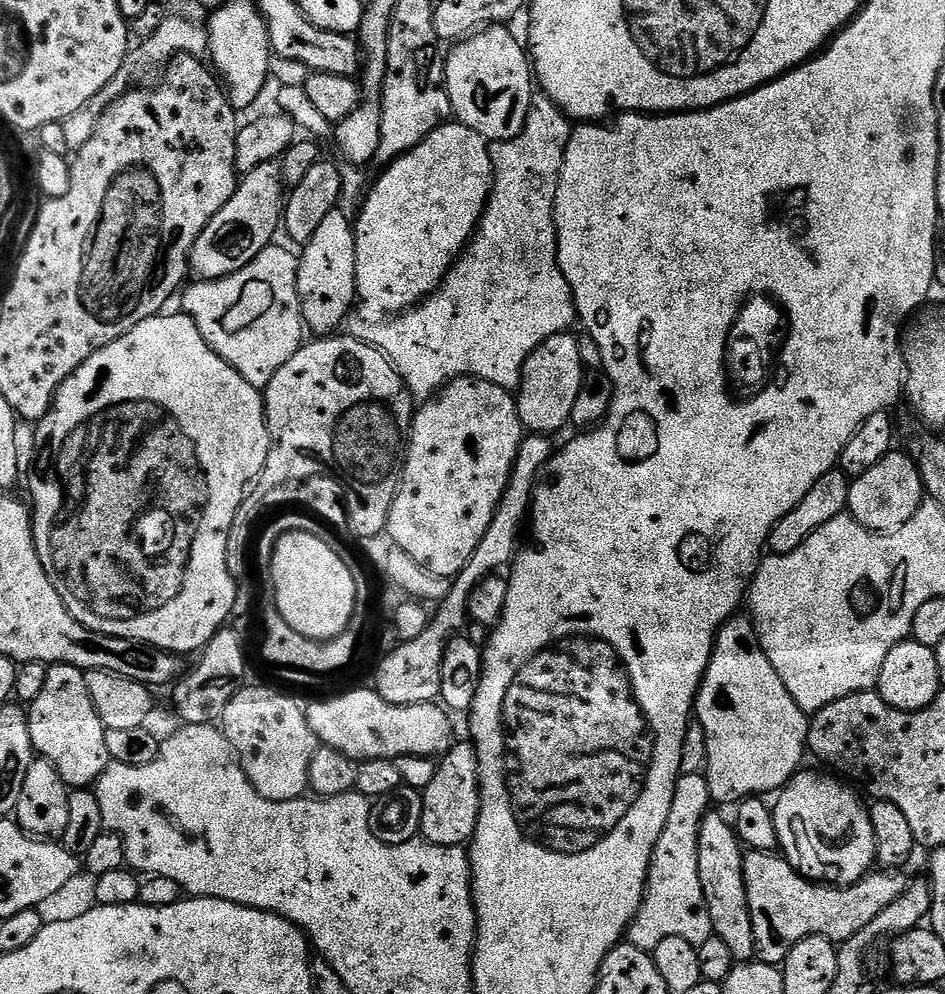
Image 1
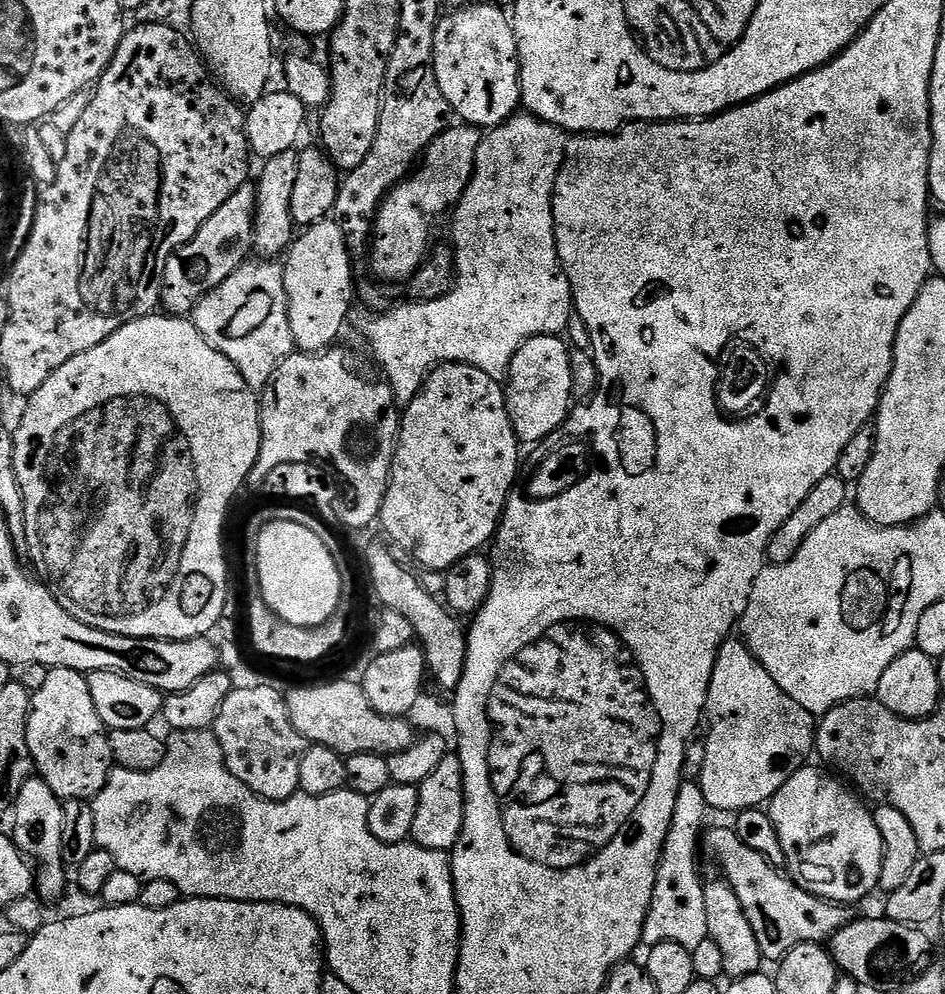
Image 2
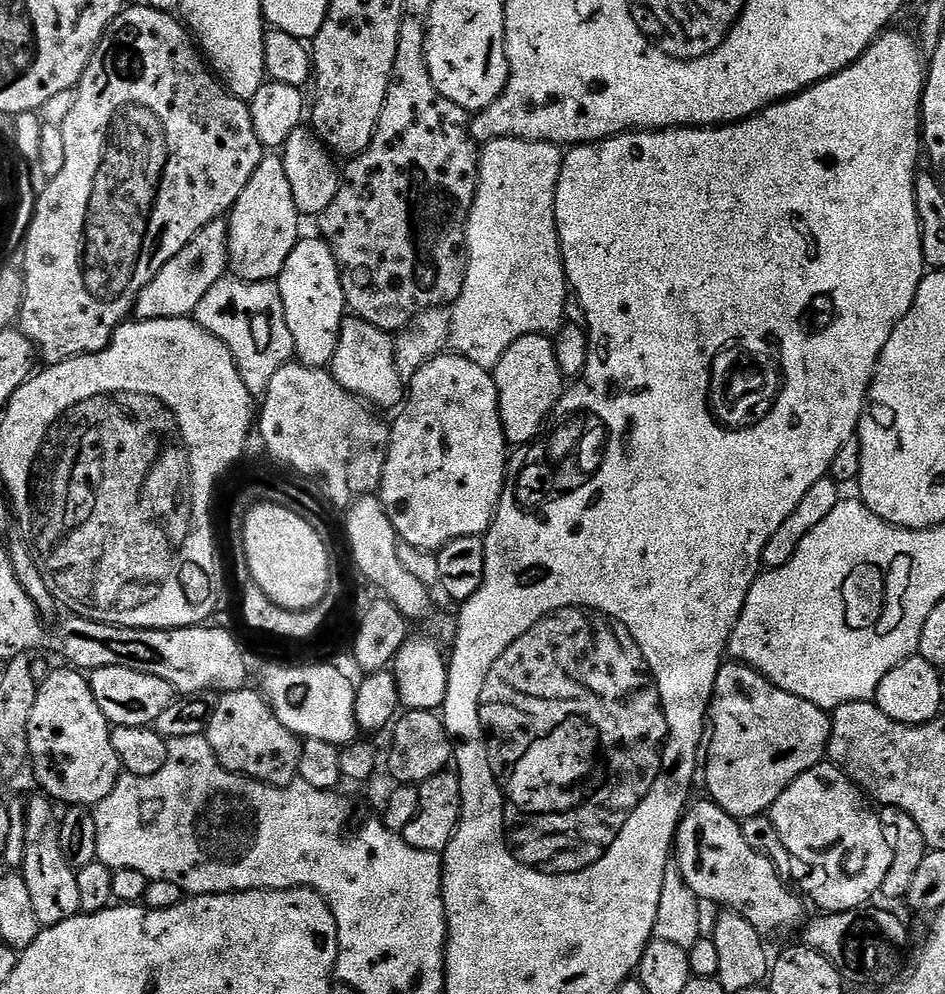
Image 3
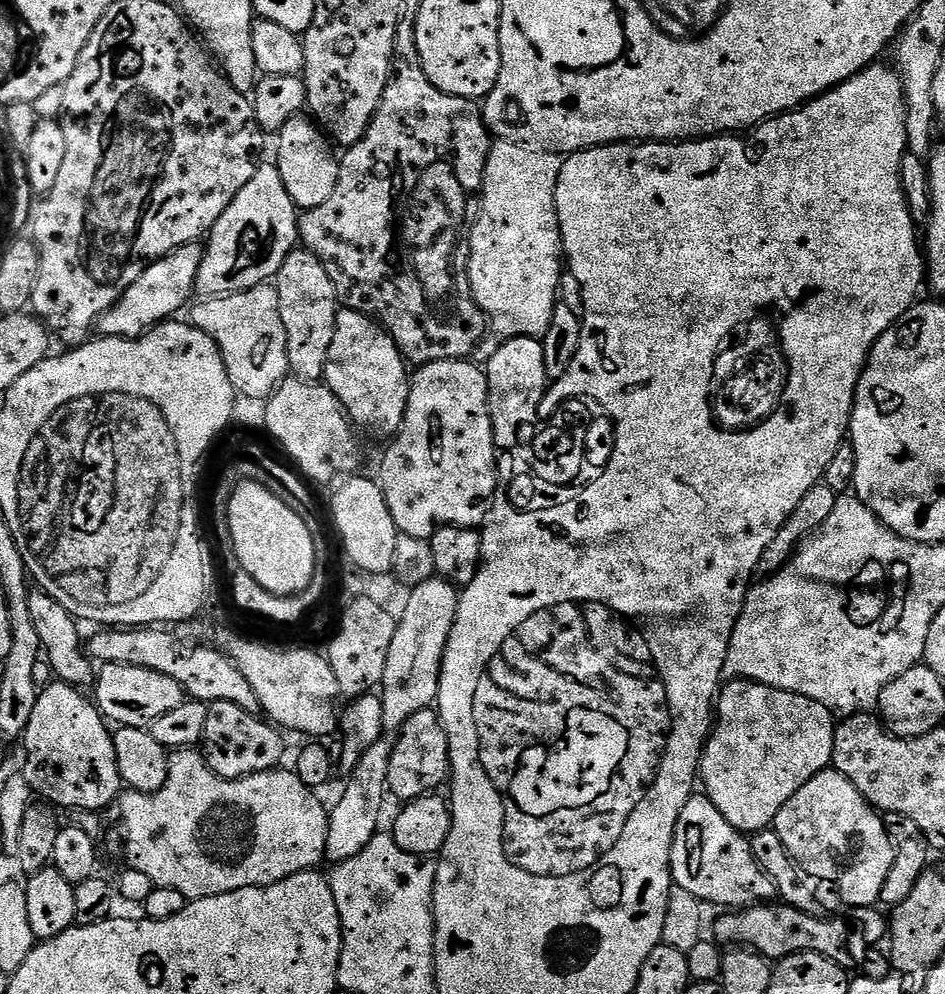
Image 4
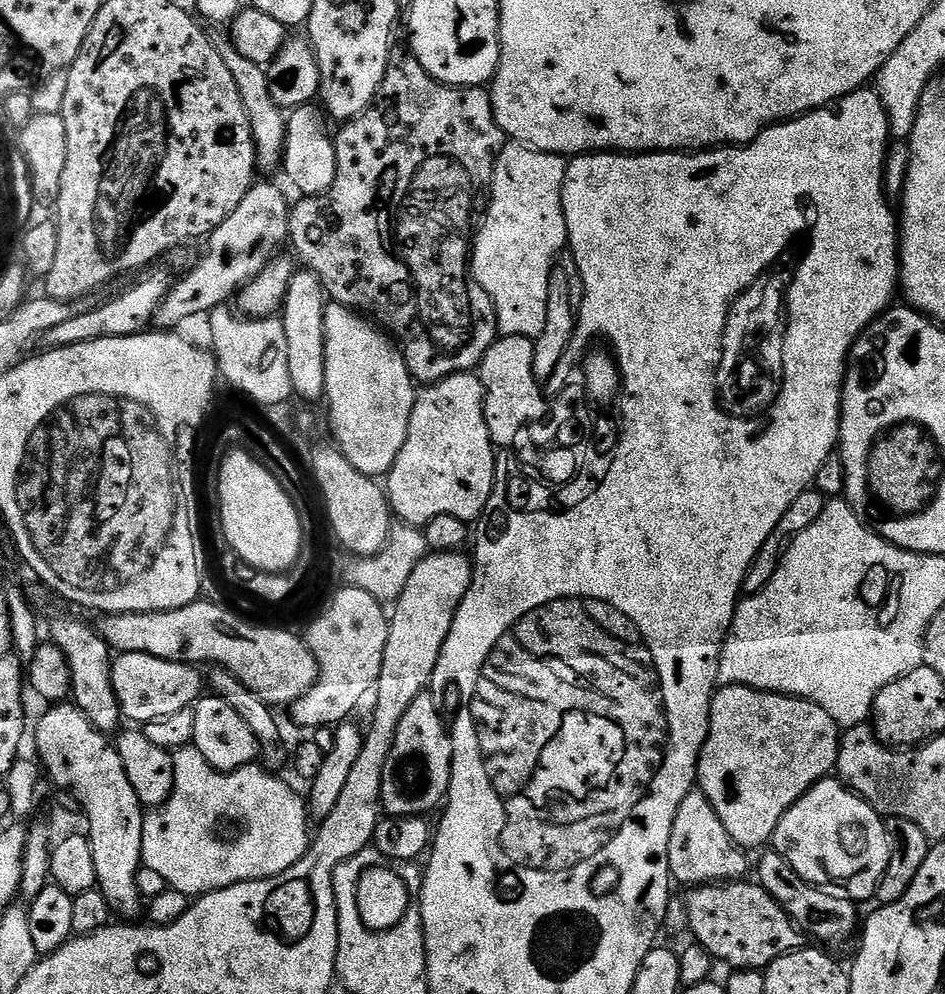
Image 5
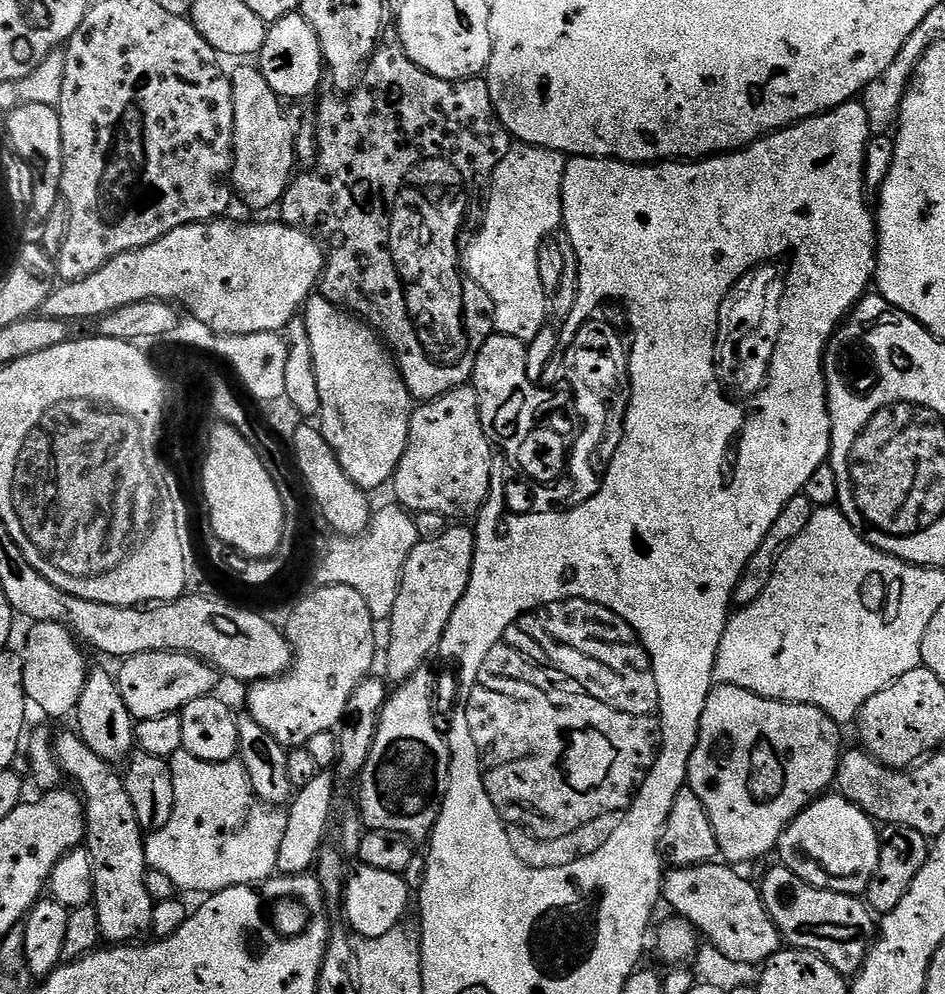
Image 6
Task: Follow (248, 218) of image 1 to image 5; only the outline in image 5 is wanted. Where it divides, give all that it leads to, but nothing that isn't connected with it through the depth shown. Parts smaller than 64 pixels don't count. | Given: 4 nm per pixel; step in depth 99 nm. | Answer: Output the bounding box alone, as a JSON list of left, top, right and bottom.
[42,271,170,348]

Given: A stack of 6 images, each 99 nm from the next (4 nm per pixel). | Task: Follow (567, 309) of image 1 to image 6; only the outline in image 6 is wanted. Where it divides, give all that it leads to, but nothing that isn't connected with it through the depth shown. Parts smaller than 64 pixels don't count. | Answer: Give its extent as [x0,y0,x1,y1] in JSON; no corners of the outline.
[462,143,565,342]

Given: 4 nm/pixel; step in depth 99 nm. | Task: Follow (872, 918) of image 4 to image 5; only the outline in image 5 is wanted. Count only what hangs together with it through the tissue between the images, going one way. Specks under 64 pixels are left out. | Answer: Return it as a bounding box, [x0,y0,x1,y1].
[684,882,806,970]

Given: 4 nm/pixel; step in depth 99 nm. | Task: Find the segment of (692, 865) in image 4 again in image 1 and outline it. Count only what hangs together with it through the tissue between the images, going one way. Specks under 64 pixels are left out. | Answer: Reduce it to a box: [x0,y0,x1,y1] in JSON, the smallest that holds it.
[744,851,906,966]

